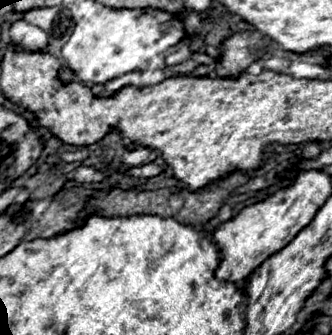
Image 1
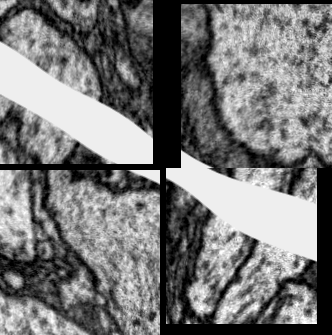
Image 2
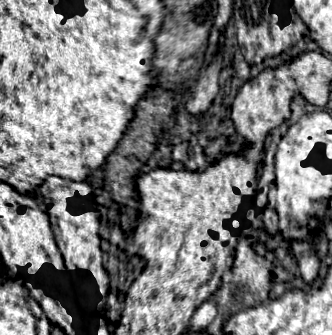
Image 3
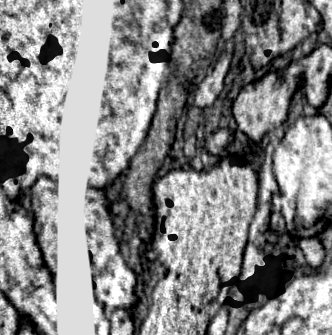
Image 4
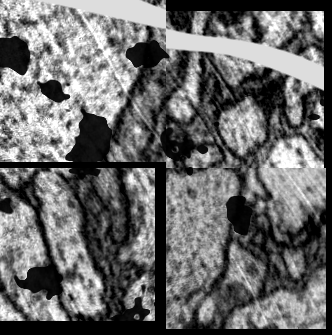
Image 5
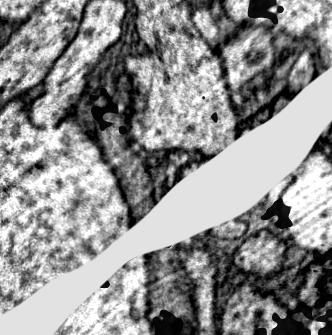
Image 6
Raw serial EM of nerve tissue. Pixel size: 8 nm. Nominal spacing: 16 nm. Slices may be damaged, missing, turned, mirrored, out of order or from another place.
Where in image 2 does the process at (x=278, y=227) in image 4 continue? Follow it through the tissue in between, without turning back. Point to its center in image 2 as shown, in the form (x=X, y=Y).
(x=44, y=249)

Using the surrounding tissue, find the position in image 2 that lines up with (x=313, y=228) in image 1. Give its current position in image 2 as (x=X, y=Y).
(x=242, y=279)

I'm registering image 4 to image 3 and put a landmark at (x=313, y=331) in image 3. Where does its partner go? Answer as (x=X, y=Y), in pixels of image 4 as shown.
(x=320, y=314)

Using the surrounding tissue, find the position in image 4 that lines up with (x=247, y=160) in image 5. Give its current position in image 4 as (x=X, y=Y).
(x=262, y=140)

